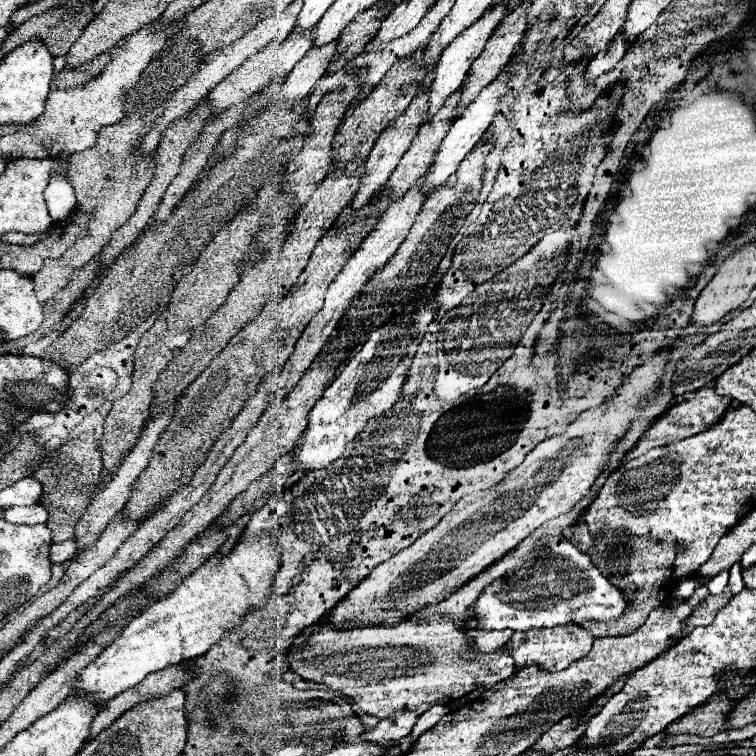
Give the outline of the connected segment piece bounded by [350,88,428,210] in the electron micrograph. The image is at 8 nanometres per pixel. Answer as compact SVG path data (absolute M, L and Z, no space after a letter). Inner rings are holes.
M424 88L420 94L416 94L416 96L412 98L410 106L404 110L404 114L400 114L392 124L388 124L386 130L384 130L384 132L380 134L380 138L376 140L376 144L374 144L374 148L372 148L368 160L366 160L366 172L364 172L364 176L362 176L362 184L360 184L360 188L358 188L358 192L356 192L354 200L352 200L352 206L350 206L352 210L362 208L362 206L372 198L372 194L386 184L386 180L390 178L390 174L392 174L394 168L398 166L402 154L410 148L414 136L418 134L418 130L420 130L420 126L422 126L422 122L424 122L424 108L428 108L428 100L424 100L424 92L428 92L428 88Z

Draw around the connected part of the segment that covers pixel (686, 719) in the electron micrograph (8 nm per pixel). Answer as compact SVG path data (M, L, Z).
M716 696L710 702L706 702L704 706L688 712L688 716L682 716L680 720L672 722L664 734L670 736L678 736L678 734L696 734L702 738L714 736L718 732L722 732L726 728L726 718L728 712L736 706L734 700L726 698L726 696Z

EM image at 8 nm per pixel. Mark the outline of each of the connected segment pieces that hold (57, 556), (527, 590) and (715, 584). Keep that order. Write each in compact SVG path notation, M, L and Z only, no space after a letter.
M66 540L60 544L52 544L50 548L50 560L52 564L64 564L66 560L70 560L76 552L76 540Z
M544 536L536 542L536 546L550 546L550 552L540 568L522 566L518 572L508 574L504 578L494 580L484 588L484 592L478 596L478 600L470 606L470 618L476 620L478 630L530 630L540 626L560 626L560 624L582 624L586 620L602 620L608 622L612 618L618 618L628 608L628 602L624 600L624 594L612 586L602 572L592 564L590 556L584 554L580 548L576 548L572 542L568 542L564 536Z
M722 571L713 579L711 579L706 585L709 592L712 595L717 595L723 592L728 584L729 571Z

